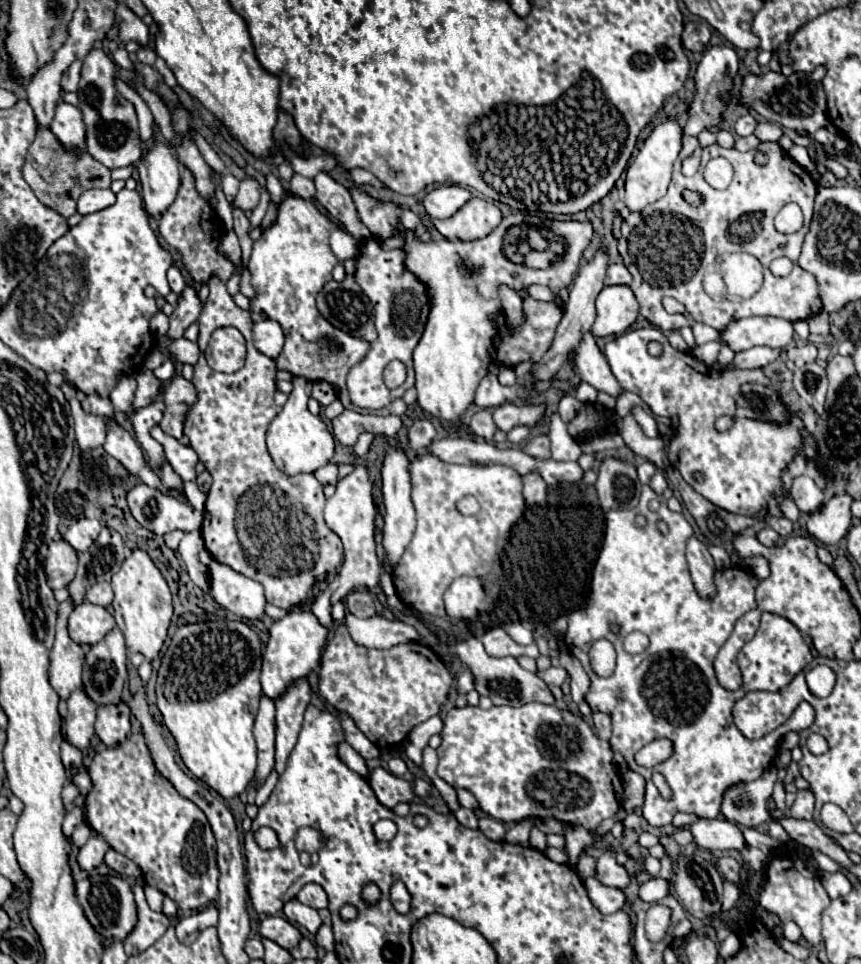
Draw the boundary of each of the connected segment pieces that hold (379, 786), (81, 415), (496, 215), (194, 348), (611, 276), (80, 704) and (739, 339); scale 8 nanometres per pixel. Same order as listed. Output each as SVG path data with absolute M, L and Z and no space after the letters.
M378 767L370 773L370 787L384 807L396 807L398 803L410 803L414 799L414 787L410 781L394 777L390 771Z
M73 398L69 401L71 415L74 415L74 427L76 427L76 441L82 451L92 451L104 443L106 435L106 423L104 419L96 415L88 415L82 411L81 403Z
M472 197L466 205L462 205L452 217L440 221L432 219L432 225L446 239L482 239L492 233L502 221L500 209L486 199Z
M184 337L168 341L168 343L166 343L166 351L168 351L176 361L180 361L180 363L190 363L190 365L194 365L196 359L198 359L198 355L200 355L198 345L192 343L192 341L188 341L188 339L184 339Z
M622 263L608 265L604 285L630 285L630 281L632 281L632 275L628 273L628 269Z
M76 689L68 699L68 715L64 719L64 737L76 749L84 751L90 745L94 735L94 719L96 719L96 705L84 695L84 691Z
M746 317L726 325L720 331L720 343L732 351L746 351L756 345L768 345L776 349L788 347L794 339L792 323L780 317Z

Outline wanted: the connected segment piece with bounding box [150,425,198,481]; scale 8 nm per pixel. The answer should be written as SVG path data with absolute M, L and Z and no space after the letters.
M159 425L152 428L150 434L161 445L164 445L168 463L172 465L172 469L184 479L184 481L194 481L196 479L196 463L198 463L198 455L192 447L180 443L174 437L165 434Z

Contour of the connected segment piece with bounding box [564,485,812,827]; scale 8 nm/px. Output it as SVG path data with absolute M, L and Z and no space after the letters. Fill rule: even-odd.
M644 485L642 497L638 507L634 509L614 509L608 511L606 515L606 531L604 531L604 543L602 549L596 557L594 569L592 569L592 581L590 581L590 593L586 599L586 605L582 609L576 609L568 615L568 631L564 635L564 643L568 651L580 659L584 671L590 677L590 691L586 695L586 703L590 705L592 711L604 711L612 717L612 737L610 737L610 747L612 751L620 753L628 767L636 773L640 773L646 779L646 801L642 805L642 815L650 825L670 825L672 817L682 811L682 813L696 813L698 817L706 819L716 819L720 815L720 803L728 787L738 785L738 783L748 783L758 779L766 769L772 767L776 755L778 755L778 741L782 735L788 731L802 731L808 729L812 723L812 715L804 715L802 707L796 709L796 713L786 721L782 727L778 727L774 733L768 733L764 739L746 739L738 727L732 721L732 707L738 699L744 697L746 691L778 691L786 687L810 661L812 653L810 647L806 645L802 633L784 617L778 617L774 613L762 613L760 627L756 631L756 637L744 645L744 649L738 655L738 665L744 675L744 685L740 691L726 691L724 687L718 685L716 675L714 675L714 657L720 649L720 645L726 643L730 637L734 623L748 611L756 609L756 599L754 599L754 589L760 583L758 577L754 577L750 571L744 571L742 567L730 567L724 571L716 571L714 581L718 587L716 597L712 599L702 599L696 595L696 589L690 579L688 563L684 557L686 541L694 535L694 527L682 513L674 513L666 507L666 499L658 493L654 493L648 485ZM652 499L660 501L658 511L650 511L648 503ZM634 515L644 515L648 519L646 527L636 527L634 525ZM664 521L668 525L668 533L658 531L658 523ZM612 625L618 625L618 633L612 631ZM632 631L642 631L648 635L650 645L648 649L638 655L630 655L624 651L622 641L628 633ZM598 639L608 639L618 655L616 661L616 671L612 677L598 677L588 661L588 651L590 645ZM654 739L670 739L674 743L674 753L666 761L662 761L654 769L644 769L636 765L634 753L644 747L646 743ZM652 771L660 771L672 789L672 797L664 799L656 785L652 783L650 775Z

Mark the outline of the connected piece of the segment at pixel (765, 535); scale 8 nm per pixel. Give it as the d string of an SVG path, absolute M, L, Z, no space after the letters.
M764 527L756 537L758 537L758 541L760 541L762 545L766 545L766 547L774 547L774 545L780 541L780 535L778 535L772 527Z

